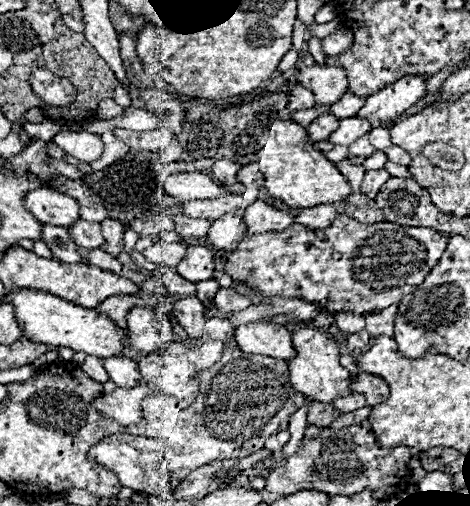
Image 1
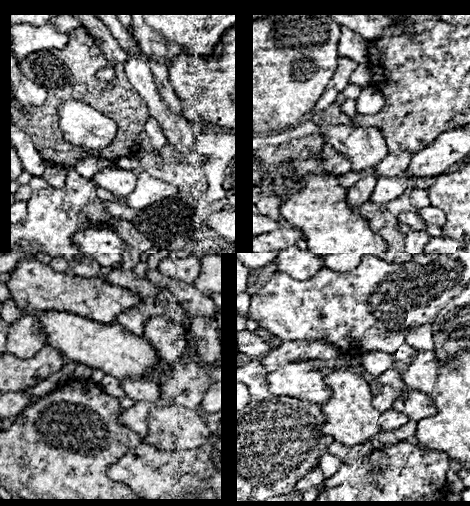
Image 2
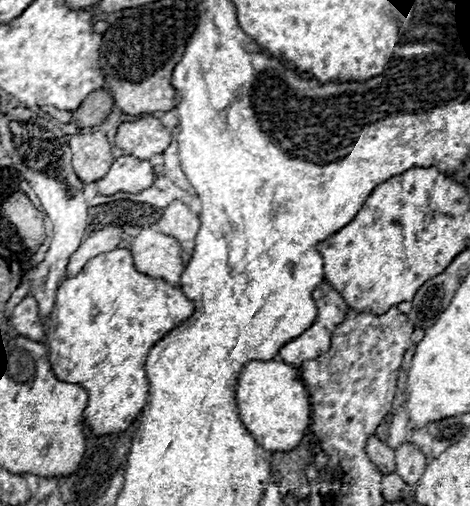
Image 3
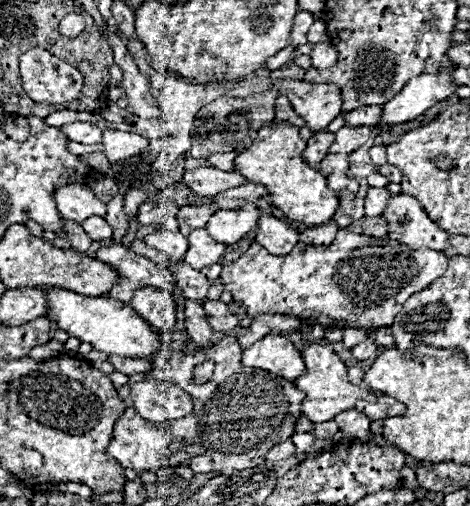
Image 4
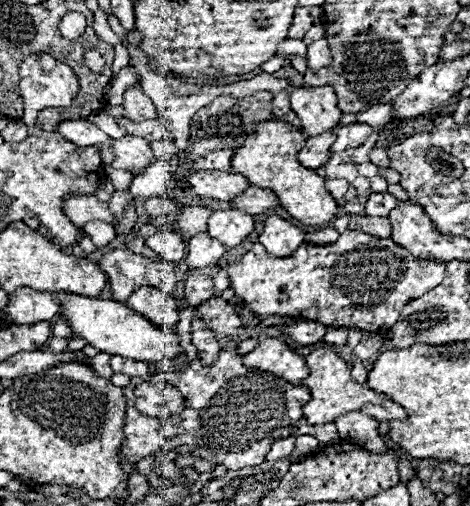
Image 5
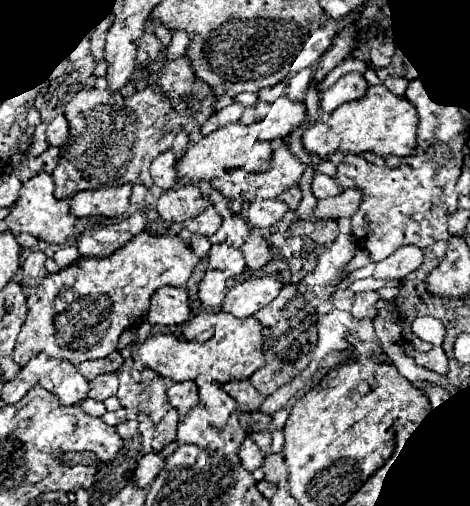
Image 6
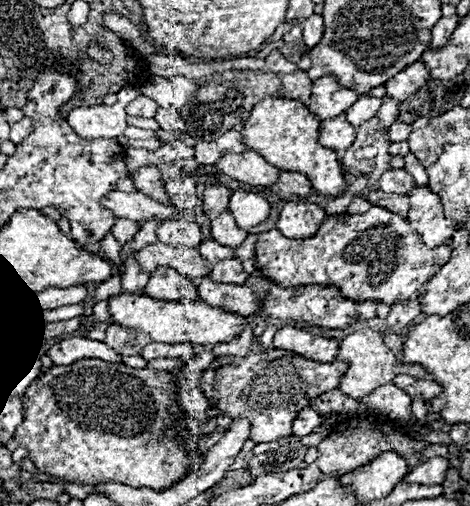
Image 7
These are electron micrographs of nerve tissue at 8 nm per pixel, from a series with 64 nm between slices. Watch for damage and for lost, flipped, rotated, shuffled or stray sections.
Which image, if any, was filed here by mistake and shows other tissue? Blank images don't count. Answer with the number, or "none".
3

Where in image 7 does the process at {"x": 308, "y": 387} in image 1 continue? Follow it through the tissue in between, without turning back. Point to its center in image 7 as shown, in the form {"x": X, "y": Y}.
{"x": 372, "y": 364}

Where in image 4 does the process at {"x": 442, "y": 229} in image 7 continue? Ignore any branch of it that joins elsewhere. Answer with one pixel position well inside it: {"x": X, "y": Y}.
{"x": 408, "y": 223}

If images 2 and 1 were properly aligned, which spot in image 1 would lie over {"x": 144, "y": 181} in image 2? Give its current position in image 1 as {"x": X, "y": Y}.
{"x": 107, "y": 146}

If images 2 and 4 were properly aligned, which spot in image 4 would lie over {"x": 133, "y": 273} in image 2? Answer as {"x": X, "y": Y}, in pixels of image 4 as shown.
{"x": 122, "y": 245}

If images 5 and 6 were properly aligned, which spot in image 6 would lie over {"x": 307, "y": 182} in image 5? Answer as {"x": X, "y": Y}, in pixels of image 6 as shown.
{"x": 178, "y": 368}

